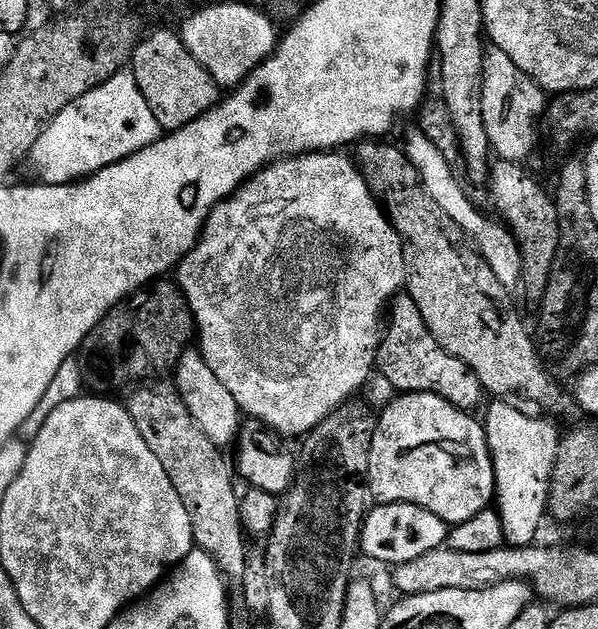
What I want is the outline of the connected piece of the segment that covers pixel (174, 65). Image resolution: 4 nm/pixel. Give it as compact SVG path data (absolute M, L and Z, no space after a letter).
M155 30L149 36L144 35L132 56L131 73L137 82L141 94L145 94L145 100L149 103L149 108L162 131L175 131L183 129L189 122L195 121L201 113L207 112L216 106L221 99L221 89L219 84L211 74L190 54L184 46L182 37L175 31Z

